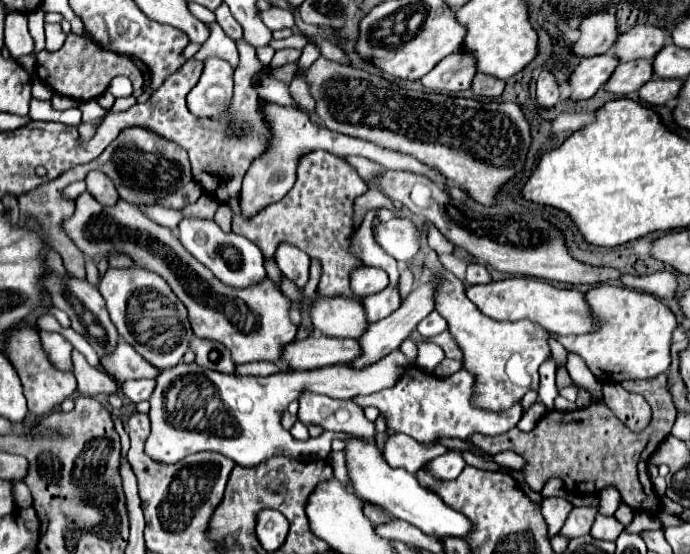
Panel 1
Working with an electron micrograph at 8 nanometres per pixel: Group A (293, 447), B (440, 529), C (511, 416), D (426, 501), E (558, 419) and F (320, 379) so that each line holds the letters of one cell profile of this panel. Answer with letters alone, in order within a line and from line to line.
A F
B D
C
E

